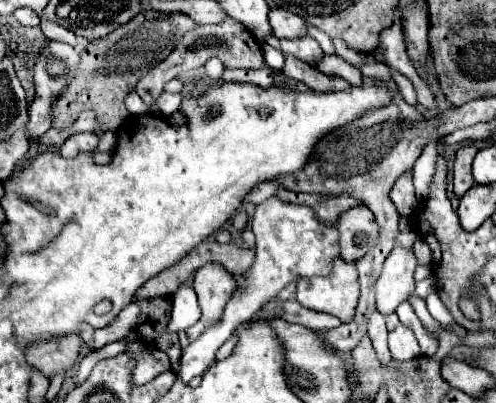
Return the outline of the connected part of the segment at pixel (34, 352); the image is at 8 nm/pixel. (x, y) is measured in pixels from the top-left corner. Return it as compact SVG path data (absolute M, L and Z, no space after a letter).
M65 335L59 339L31 345L27 349L27 361L47 379L51 379L59 371L69 373L81 355L81 349L83 349L83 339L79 335Z

